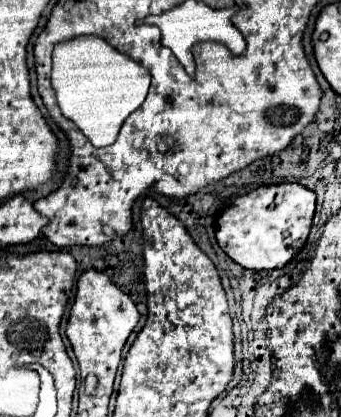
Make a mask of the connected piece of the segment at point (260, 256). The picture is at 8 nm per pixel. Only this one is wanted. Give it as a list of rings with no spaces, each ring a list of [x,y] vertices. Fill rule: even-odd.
[[[298,183],[264,185],[240,195],[226,207],[216,221],[220,249],[244,269],[282,269],[304,247],[316,207],[314,191]]]

